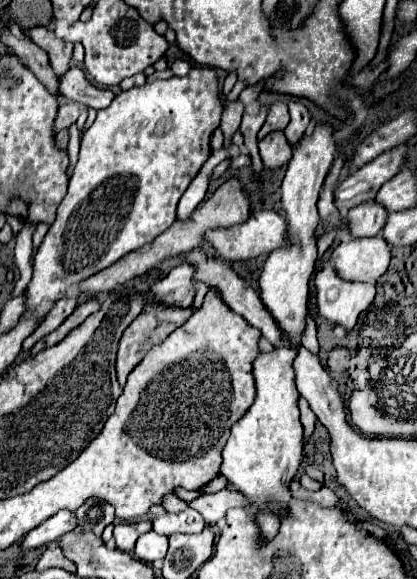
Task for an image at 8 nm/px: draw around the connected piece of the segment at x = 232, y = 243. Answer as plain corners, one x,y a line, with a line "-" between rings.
274,210
252,212
252,216
244,224
236,224
236,226
230,226
230,228
214,228
214,230
208,230
204,234
204,240
212,244
212,248
216,250
218,256
222,256
224,260
230,260
230,262
256,258
262,252
272,252
274,248
280,248
280,246
284,246
288,242
286,240
286,222

